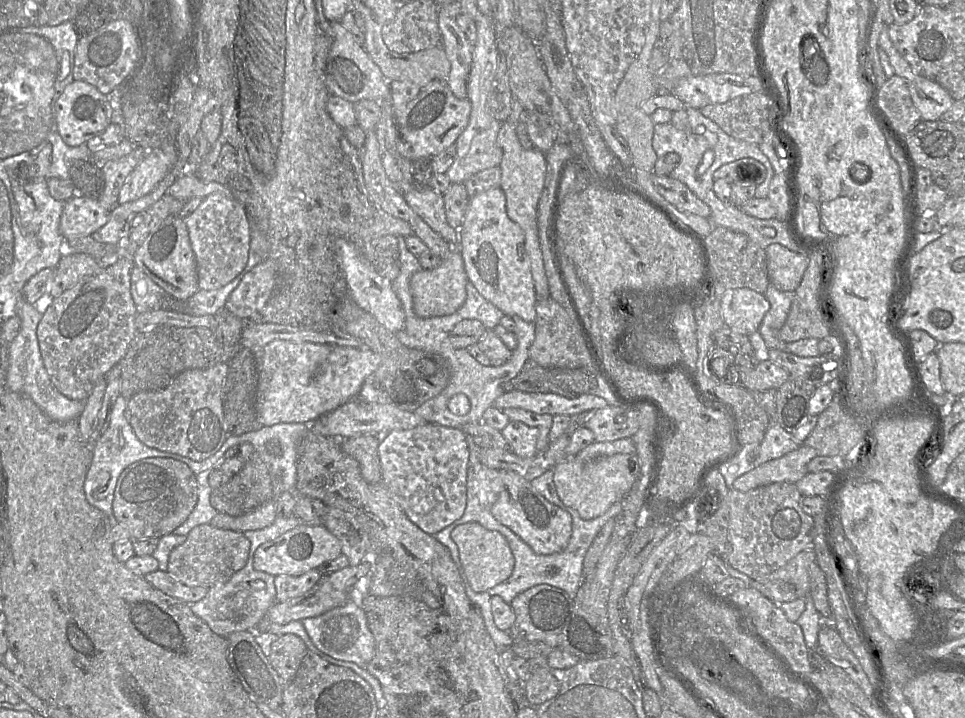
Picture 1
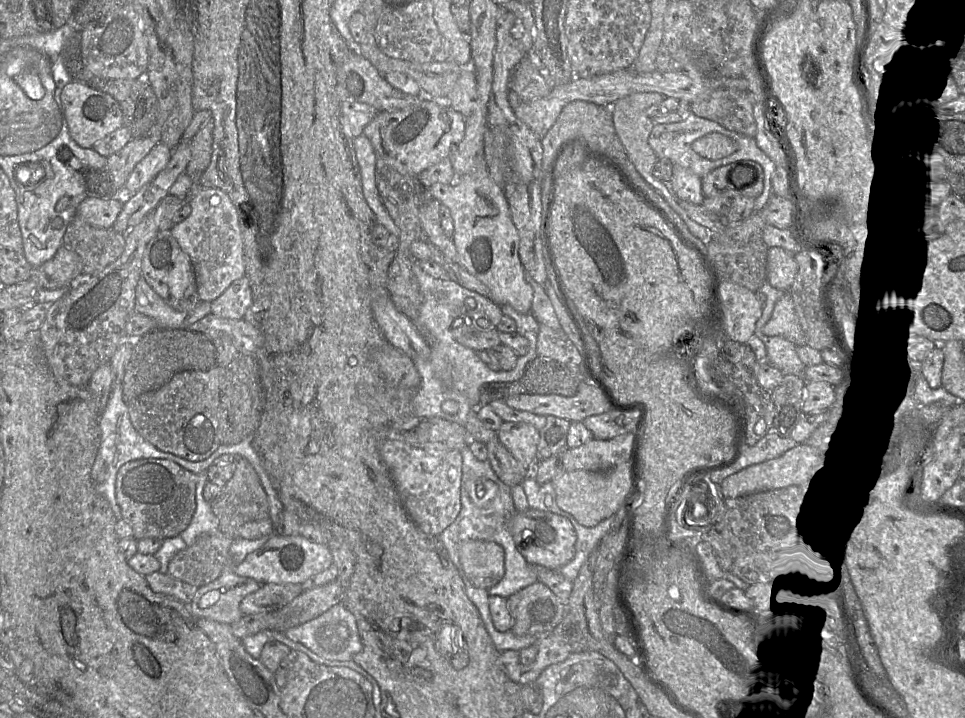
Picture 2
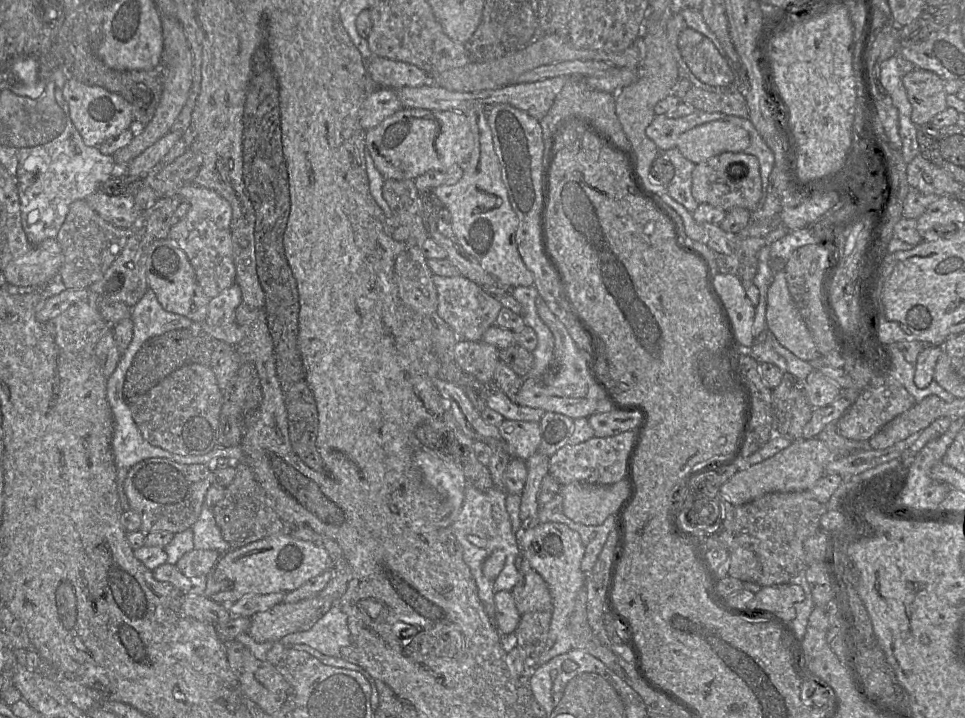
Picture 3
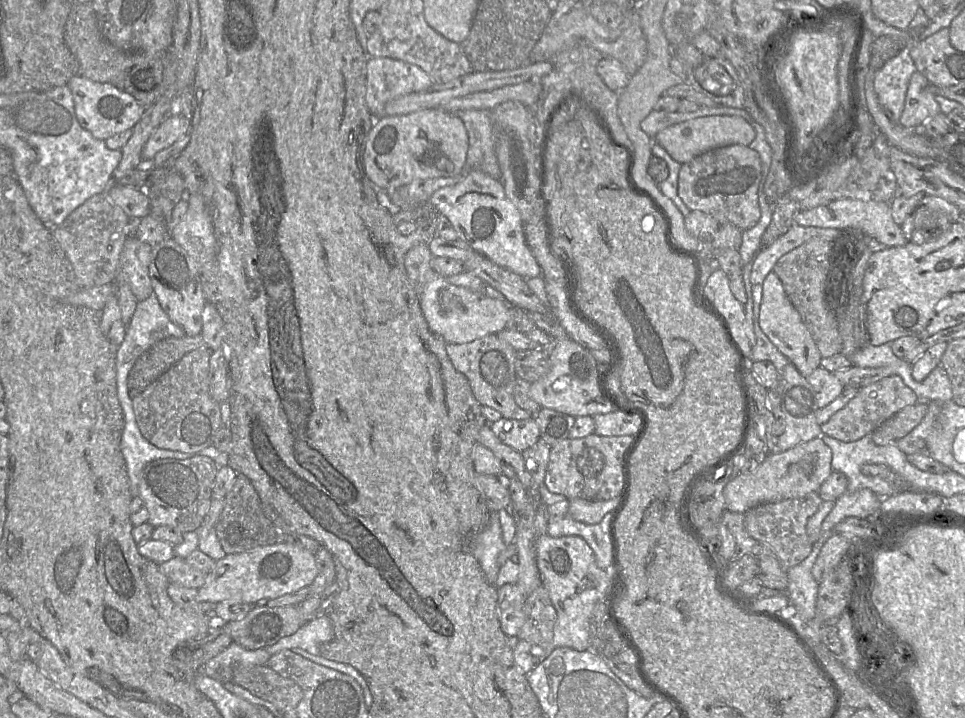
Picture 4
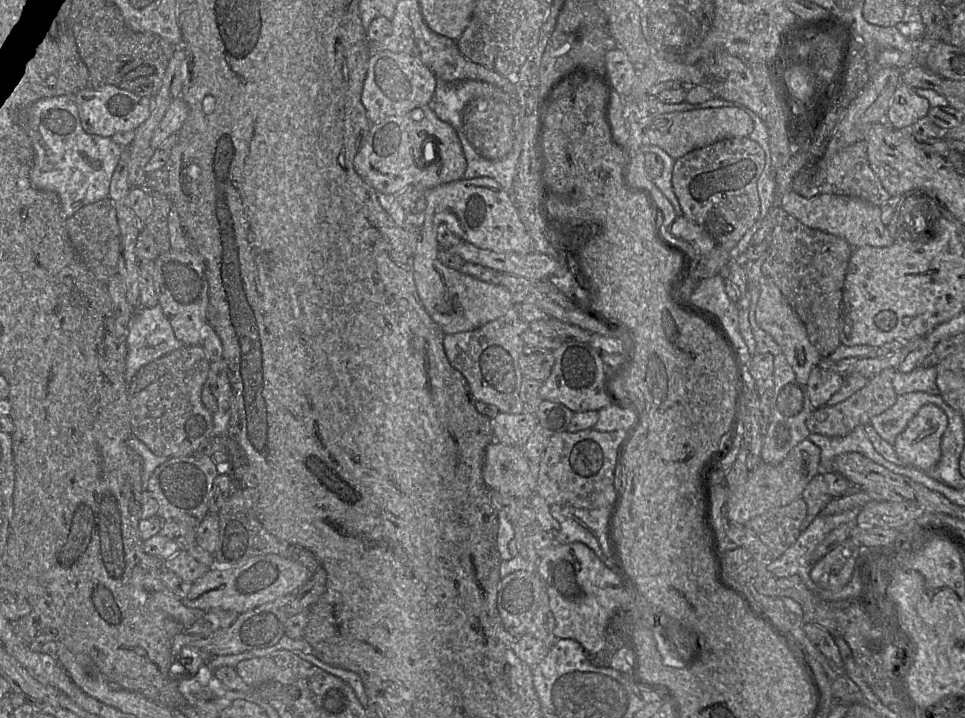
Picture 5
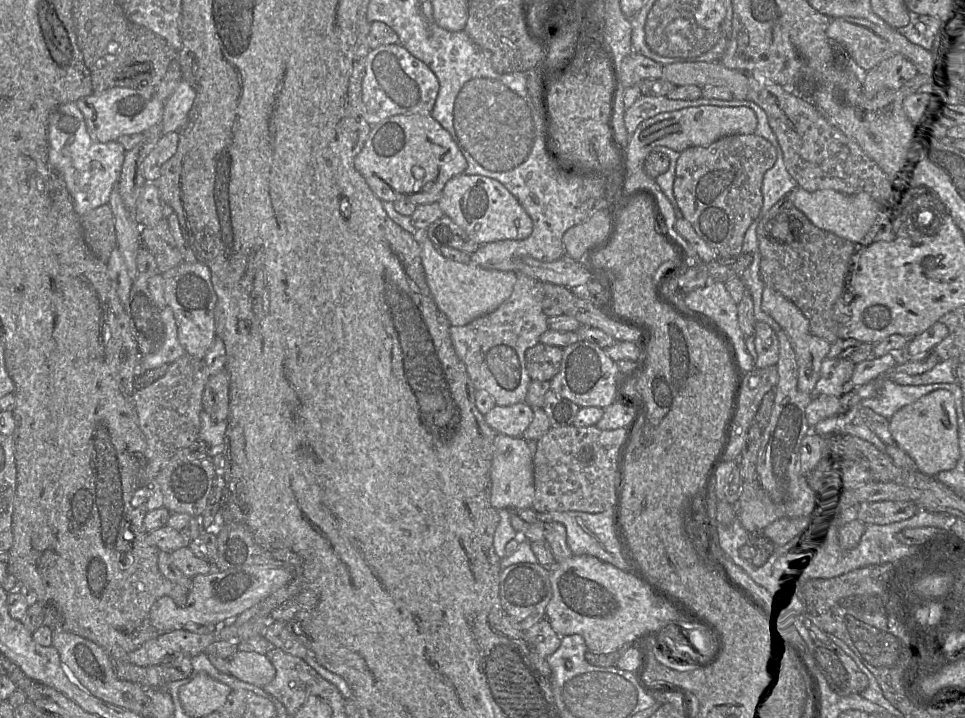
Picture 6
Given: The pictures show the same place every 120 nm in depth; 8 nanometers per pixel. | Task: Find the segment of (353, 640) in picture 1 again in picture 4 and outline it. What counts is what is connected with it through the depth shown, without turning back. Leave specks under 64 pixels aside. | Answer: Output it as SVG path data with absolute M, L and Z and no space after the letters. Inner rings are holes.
M318 615L304 623L295 633L285 636L265 649L270 655L294 647L302 648L313 655L320 655L320 646L334 637L334 629L330 618Z

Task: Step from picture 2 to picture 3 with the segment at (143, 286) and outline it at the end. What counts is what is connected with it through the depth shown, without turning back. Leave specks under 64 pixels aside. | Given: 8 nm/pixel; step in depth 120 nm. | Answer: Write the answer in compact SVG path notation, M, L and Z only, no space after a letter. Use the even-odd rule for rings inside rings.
M149 286L140 301L130 308L133 336L129 346L121 354L116 369L121 369L123 375L126 375L134 356L147 340L168 331L194 326L194 323L187 317L166 311Z

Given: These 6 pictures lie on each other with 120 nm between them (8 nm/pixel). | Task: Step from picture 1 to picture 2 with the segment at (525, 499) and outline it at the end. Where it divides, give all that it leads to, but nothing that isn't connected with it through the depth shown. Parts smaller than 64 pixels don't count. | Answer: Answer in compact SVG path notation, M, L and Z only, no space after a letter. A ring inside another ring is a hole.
M529 508L524 512L516 512L508 523L508 529L517 549L532 566L559 570L574 557L577 536L571 521L564 516Z

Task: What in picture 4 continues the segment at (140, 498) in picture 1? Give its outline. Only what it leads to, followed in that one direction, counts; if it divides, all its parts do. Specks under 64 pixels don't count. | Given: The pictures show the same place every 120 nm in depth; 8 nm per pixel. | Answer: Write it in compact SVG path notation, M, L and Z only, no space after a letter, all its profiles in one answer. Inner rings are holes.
M205 455L186 459L166 458L148 463L142 470L137 495L142 499L153 528L169 526L182 533L197 532L202 526L212 500L212 489L218 467Z

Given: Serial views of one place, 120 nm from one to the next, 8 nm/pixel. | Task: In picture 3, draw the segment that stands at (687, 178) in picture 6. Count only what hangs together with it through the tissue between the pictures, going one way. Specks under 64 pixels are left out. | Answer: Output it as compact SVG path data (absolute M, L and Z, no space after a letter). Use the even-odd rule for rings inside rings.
M724 152L696 164L692 172L691 192L699 204L710 204L726 212L734 207L754 211L761 198L759 163L755 156L744 152Z

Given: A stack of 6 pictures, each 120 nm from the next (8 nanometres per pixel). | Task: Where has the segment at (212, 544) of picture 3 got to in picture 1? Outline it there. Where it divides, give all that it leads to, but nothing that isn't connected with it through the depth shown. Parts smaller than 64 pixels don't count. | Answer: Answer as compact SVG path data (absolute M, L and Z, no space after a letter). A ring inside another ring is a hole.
M208 469L196 475L198 483L197 504L185 522L177 527L172 534L187 536L194 527L209 524L217 515L217 510L210 504L212 488L209 486L208 477L211 470L212 469Z

